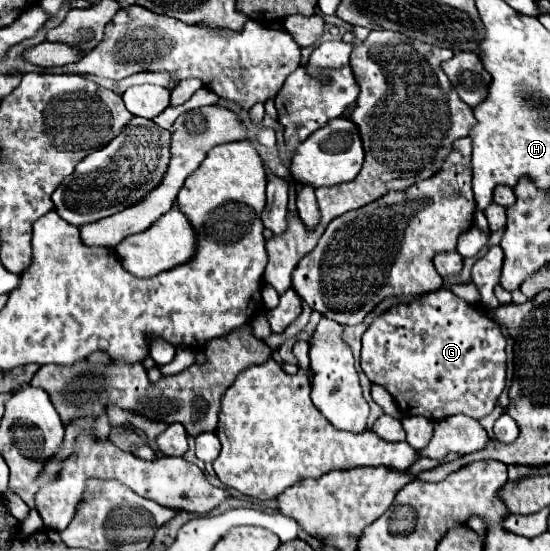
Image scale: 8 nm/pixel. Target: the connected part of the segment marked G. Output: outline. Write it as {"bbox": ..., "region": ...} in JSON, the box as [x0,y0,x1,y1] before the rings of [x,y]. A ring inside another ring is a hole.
{"bbox":[361,290,505,422],"region":[[[437,290],[421,300],[389,308],[363,334],[361,370],[373,384],[383,386],[395,398],[403,416],[425,416],[435,422],[447,416],[467,414],[481,420],[493,410],[505,388],[505,368],[505,338],[499,324],[487,316],[485,308],[467,304],[451,290]]]}

